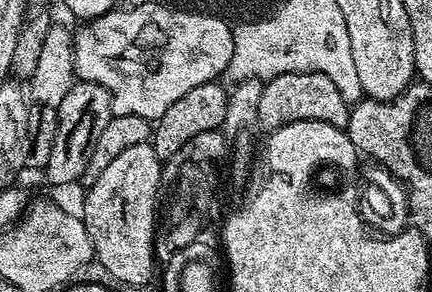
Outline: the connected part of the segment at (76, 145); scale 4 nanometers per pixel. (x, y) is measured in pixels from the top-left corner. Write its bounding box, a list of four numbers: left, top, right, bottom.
[42,81,112,183]

